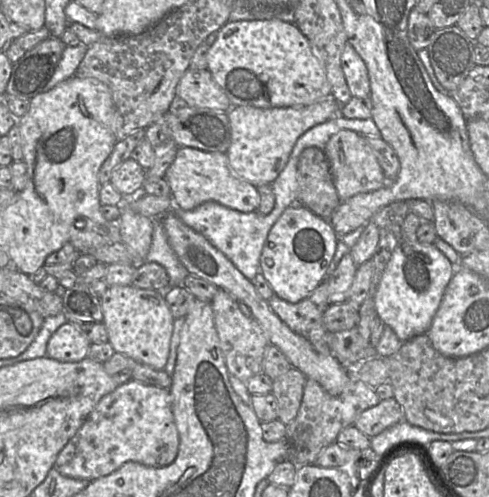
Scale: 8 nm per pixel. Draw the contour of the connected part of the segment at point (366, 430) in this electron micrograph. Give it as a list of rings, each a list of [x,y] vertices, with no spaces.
[[[390,398],[363,411],[353,426],[367,437],[373,438],[402,420],[402,407],[394,398]]]

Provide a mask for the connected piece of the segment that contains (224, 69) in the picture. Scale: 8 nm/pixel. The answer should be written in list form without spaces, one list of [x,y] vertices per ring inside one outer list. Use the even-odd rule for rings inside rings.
[[[280,20],[228,21],[216,33],[207,52],[207,69],[225,92],[232,106],[285,108],[313,104],[331,94],[325,70],[308,39],[294,23]]]

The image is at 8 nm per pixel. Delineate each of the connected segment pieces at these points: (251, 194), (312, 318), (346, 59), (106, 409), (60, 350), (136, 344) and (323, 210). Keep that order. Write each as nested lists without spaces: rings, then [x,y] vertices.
[[[178,147],[175,160],[163,179],[170,186],[174,207],[178,210],[193,210],[211,201],[232,210],[249,213],[257,212],[260,204],[257,189],[234,173],[228,165],[226,153]]]
[[[328,278],[298,303],[289,303],[277,296],[267,300],[271,310],[294,333],[308,340],[315,350],[324,355],[332,355],[327,343],[323,324],[323,314],[328,307]]]
[[[346,44],[341,54],[341,67],[350,93],[353,97],[370,95],[370,81],[367,67],[355,49]]]
[[[129,380],[101,398],[76,434],[60,451],[54,468],[63,476],[93,481],[128,461],[163,467],[177,457],[179,433],[169,389]]]
[[[71,323],[60,326],[48,341],[46,356],[60,362],[87,358],[91,342]]]
[[[109,286],[101,299],[103,324],[116,353],[123,354],[157,370],[164,370],[174,330],[174,317],[163,292],[129,286]]]
[[[308,147],[301,152],[298,160],[297,201],[328,221],[341,203],[323,149]]]

